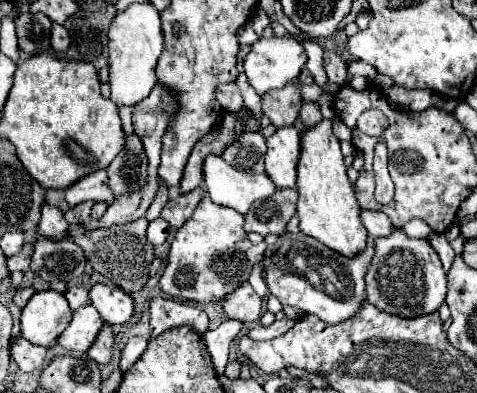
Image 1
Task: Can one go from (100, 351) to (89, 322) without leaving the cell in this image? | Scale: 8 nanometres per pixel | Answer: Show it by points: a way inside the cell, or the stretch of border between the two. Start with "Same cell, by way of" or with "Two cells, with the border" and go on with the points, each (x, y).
Two cells, with the border (86, 354), (87, 351), (92, 347), (93, 341), (96, 339), (98, 332), (102, 329), (102, 326), (105, 323)

